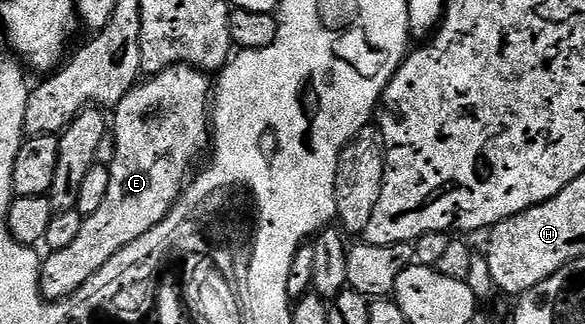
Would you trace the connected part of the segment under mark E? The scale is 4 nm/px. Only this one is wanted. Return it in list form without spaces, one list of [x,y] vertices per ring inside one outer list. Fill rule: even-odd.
[[[180,65],[178,67],[167,67],[158,75],[153,75],[144,78],[142,81],[136,83],[135,87],[127,94],[125,98],[119,102],[113,109],[113,139],[115,135],[115,156],[109,160],[109,166],[111,169],[111,176],[109,177],[109,193],[105,193],[105,201],[101,204],[101,209],[97,209],[97,213],[86,216],[81,225],[81,233],[77,233],[77,238],[73,240],[66,249],[60,251],[50,252],[42,260],[39,268],[39,287],[43,291],[43,298],[47,301],[56,301],[60,299],[69,298],[71,295],[76,294],[82,289],[82,286],[89,280],[89,277],[93,277],[95,273],[115,253],[120,253],[121,249],[124,249],[131,242],[136,241],[142,234],[147,233],[155,225],[161,222],[170,213],[172,207],[179,202],[180,196],[183,193],[185,184],[188,182],[189,176],[192,174],[191,162],[209,147],[209,96],[213,91],[213,83],[211,83],[206,74],[200,71],[197,67],[188,67],[186,65]]]

